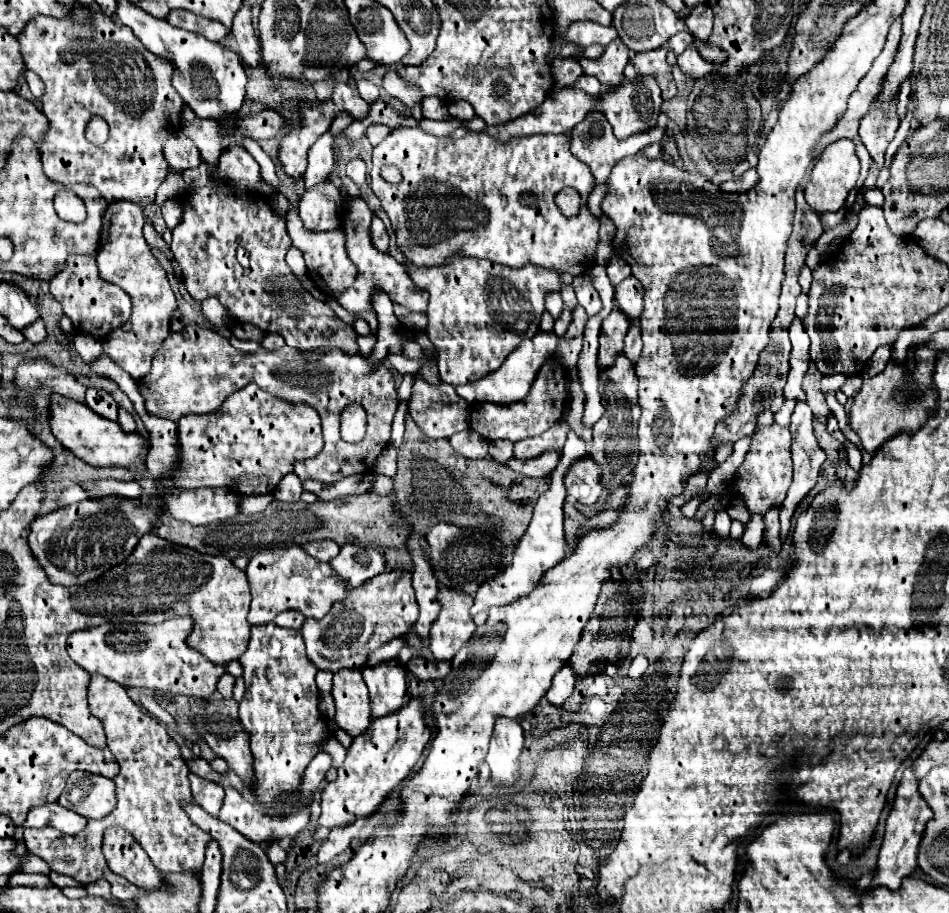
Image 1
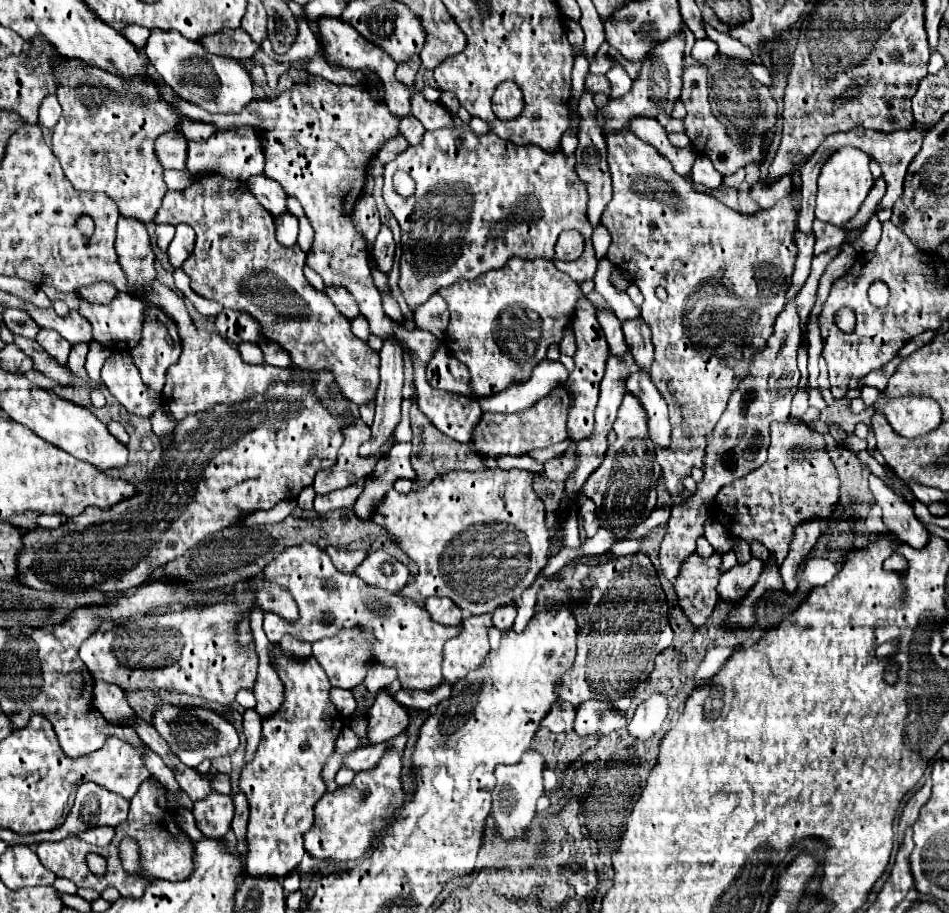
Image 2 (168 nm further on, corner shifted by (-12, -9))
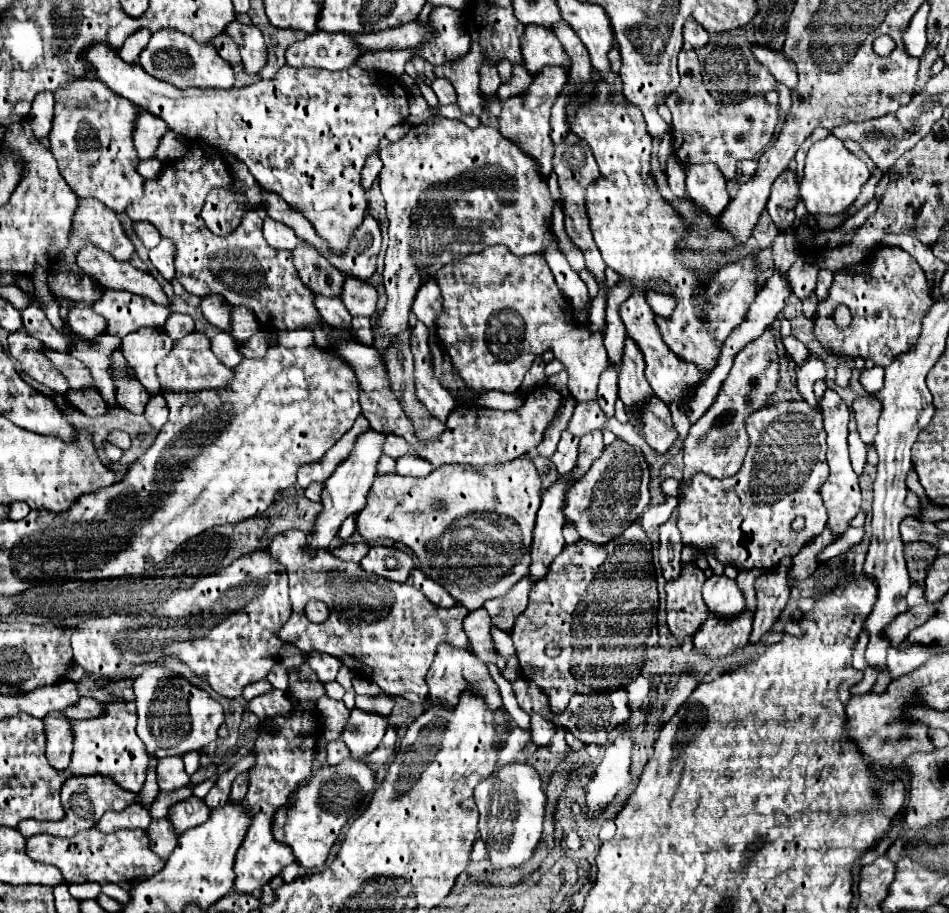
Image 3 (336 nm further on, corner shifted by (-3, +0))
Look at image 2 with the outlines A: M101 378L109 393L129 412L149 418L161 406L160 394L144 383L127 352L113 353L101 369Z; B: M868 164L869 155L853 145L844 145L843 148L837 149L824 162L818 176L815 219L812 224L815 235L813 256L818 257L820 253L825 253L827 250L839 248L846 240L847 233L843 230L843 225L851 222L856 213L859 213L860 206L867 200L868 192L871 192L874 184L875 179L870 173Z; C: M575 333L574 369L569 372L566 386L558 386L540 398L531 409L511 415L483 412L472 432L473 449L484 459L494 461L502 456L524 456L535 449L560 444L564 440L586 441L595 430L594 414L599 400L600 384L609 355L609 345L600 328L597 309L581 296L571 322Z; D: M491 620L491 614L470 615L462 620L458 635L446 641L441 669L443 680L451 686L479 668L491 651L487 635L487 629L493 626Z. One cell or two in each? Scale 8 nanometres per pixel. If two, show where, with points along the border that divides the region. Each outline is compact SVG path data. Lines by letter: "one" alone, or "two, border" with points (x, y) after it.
A: one
B: two, border (815, 219), (818, 218), (842, 227)
C: two, border (566, 386), (570, 396), (566, 418), (568, 439)
D: one

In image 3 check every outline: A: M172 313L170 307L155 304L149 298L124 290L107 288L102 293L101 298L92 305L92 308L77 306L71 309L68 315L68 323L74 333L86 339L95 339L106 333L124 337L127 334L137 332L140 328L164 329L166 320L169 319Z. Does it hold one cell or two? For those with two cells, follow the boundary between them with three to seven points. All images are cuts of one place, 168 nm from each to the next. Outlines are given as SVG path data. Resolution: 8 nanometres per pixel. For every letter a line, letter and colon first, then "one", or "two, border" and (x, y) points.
A: two, border (91, 308), (107, 322), (108, 332)

